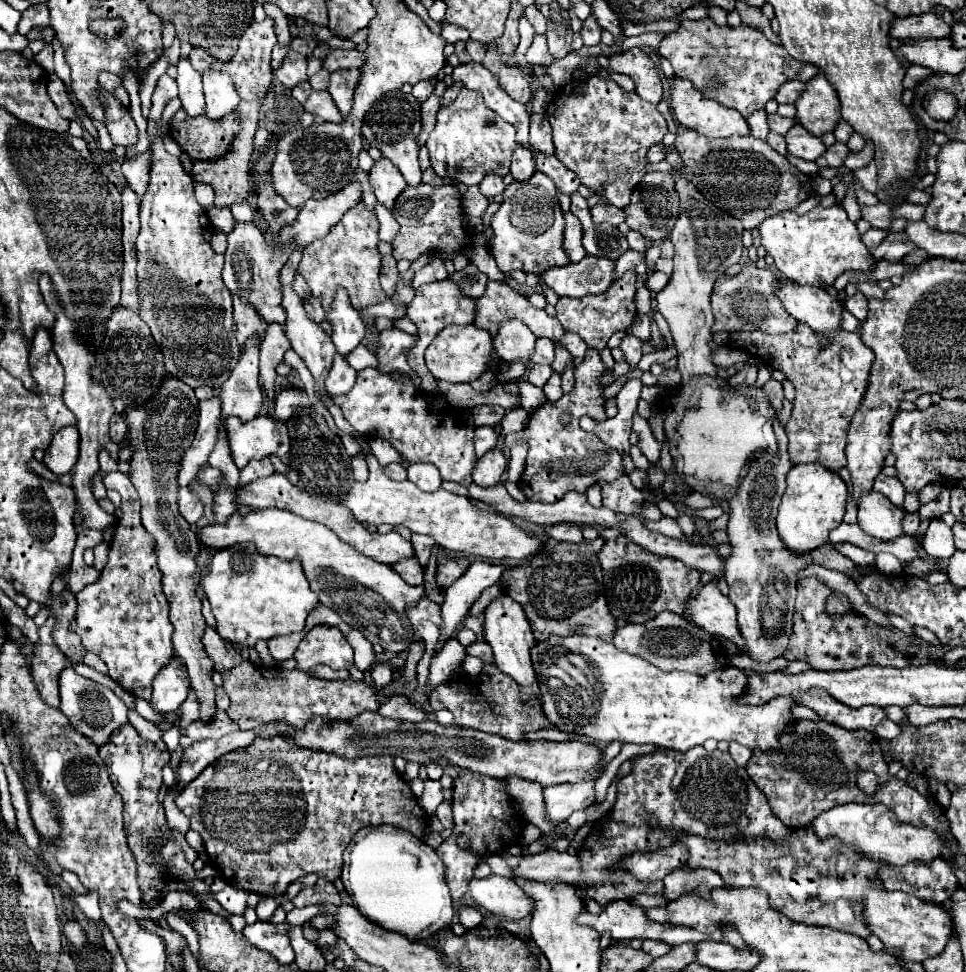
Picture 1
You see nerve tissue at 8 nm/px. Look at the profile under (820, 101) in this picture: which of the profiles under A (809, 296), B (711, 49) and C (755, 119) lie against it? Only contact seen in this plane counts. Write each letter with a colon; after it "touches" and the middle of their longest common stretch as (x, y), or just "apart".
A: apart
B: touches (813, 77)
C: apart

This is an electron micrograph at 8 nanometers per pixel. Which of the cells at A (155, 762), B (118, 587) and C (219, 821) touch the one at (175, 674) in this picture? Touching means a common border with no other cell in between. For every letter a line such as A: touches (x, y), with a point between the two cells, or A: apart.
A: apart
B: touches (156, 676)
C: apart

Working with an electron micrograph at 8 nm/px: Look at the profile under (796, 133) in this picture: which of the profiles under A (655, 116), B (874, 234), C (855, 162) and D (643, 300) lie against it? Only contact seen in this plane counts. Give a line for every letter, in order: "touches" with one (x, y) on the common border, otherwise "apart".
A: apart
B: apart
C: apart
D: apart

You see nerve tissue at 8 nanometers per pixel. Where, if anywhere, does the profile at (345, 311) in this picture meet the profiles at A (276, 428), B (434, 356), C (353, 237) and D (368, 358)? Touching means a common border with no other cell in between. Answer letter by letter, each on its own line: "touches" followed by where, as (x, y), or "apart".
A: apart
B: apart
C: touches (347, 296)
D: touches (354, 348)

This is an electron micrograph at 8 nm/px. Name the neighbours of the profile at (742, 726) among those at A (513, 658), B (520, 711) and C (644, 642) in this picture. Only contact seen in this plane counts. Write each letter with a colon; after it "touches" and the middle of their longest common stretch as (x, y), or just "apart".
A: touches (534, 670)
B: touches (546, 714)
C: touches (661, 669)

